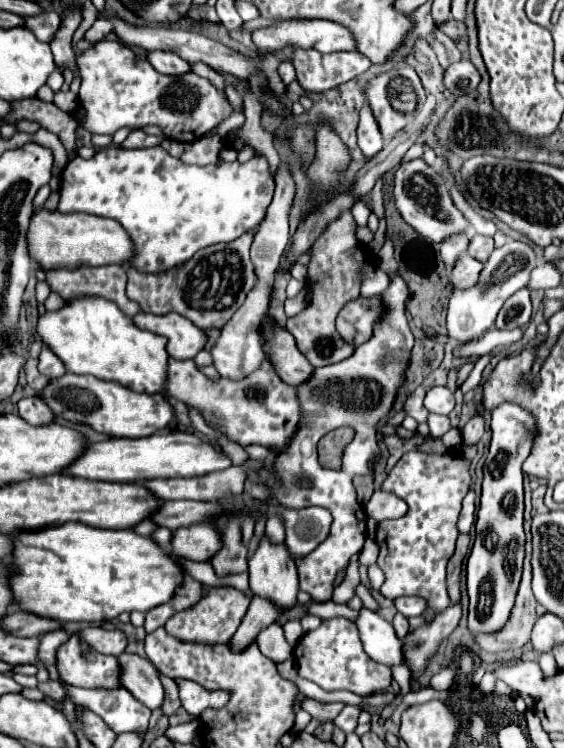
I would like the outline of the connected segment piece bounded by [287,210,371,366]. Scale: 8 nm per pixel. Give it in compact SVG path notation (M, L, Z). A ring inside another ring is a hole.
M345 210L339 214L337 220L329 222L327 228L321 232L321 236L315 240L313 248L311 248L311 262L309 262L309 288L311 288L311 302L309 306L305 308L303 314L295 316L295 318L289 318L287 320L287 330L293 334L295 342L297 342L297 348L301 350L301 354L305 354L305 358L313 364L313 366L327 366L327 364L335 364L335 362L341 362L345 358L349 358L353 354L353 346L345 344L345 340L341 340L341 336L337 336L337 330L335 330L335 318L341 310L341 306L345 306L347 302L355 300L359 296L359 268L365 264L365 262L371 262L367 260L365 256L365 250L359 248L359 242L355 236L356 222L353 219L351 210Z

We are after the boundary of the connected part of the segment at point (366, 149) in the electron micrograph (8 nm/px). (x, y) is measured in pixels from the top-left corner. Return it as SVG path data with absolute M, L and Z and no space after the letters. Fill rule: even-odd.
M367 104L359 112L357 136L359 136L359 146L367 158L373 158L377 152L383 150L383 136L379 132L377 120L373 118L373 112Z

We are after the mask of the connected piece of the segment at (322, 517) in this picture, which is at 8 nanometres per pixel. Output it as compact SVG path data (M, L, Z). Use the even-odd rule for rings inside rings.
M273 508L275 514L285 518L287 538L285 546L293 556L309 554L327 534L331 526L331 514L323 508L303 508L303 510L287 510L287 508Z

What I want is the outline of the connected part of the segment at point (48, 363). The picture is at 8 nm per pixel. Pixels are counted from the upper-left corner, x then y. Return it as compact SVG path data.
M43 346L41 356L39 356L39 372L45 374L47 378L57 378L57 376L63 376L67 370L65 370L63 362L51 352L51 348Z

